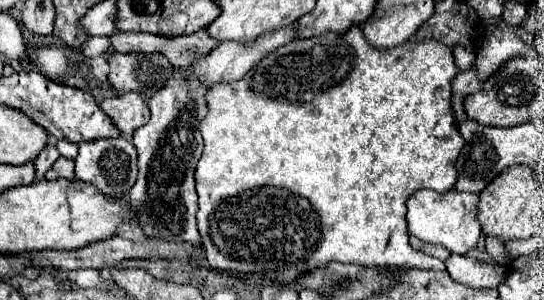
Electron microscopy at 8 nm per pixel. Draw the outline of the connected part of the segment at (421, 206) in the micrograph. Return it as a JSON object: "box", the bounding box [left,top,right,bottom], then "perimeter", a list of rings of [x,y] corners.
{"box":[405,189,481,255],"perimeter":[[[455,189],[443,195],[437,191],[417,191],[407,201],[407,215],[405,215],[407,231],[425,243],[443,245],[451,253],[465,255],[477,245],[481,237],[481,229],[479,229],[481,225],[477,221],[477,201],[479,195],[461,193]]]}

